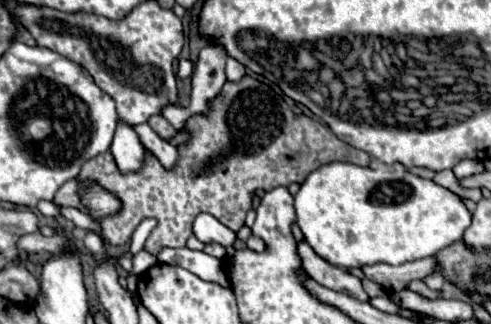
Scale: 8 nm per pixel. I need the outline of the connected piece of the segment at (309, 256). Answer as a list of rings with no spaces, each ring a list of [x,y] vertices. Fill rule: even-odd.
[[[298,242],[298,256],[302,260],[304,272],[308,276],[312,276],[316,282],[320,282],[322,286],[332,288],[336,292],[344,292],[356,300],[362,300],[362,302],[368,300],[368,294],[362,290],[362,282],[354,274],[328,264],[306,242]]]

